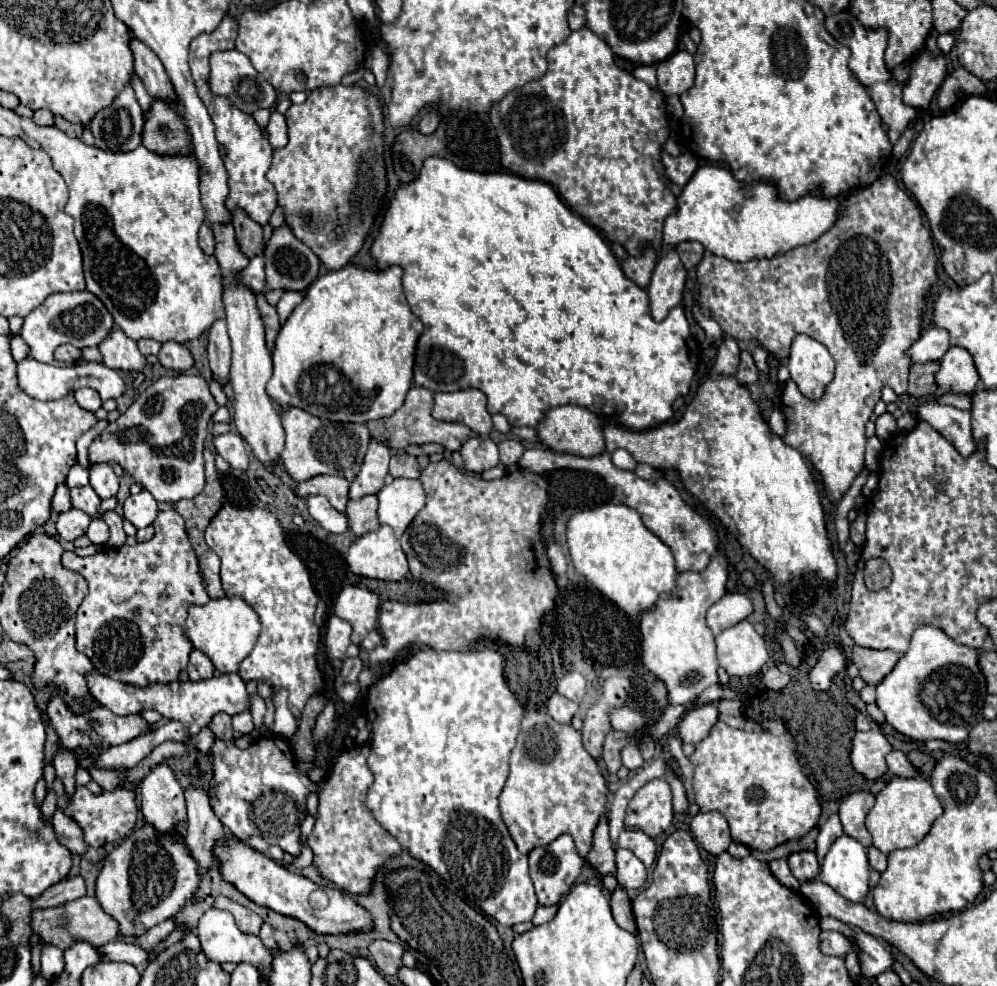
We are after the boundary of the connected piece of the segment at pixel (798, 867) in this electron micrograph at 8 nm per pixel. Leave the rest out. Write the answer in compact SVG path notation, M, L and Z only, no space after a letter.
M797 852L797 854L791 854L787 860L789 860L789 868L793 876L799 882L813 880L819 874L819 862L815 852Z

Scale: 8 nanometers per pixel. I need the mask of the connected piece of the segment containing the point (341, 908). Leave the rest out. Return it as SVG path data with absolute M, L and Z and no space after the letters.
M225 838L213 846L213 854L217 860L217 868L221 878L233 884L241 894L245 894L255 904L267 906L279 914L299 918L317 934L347 934L357 930L371 930L373 922L365 908L355 904L351 896L337 888L319 886L307 880L301 874L293 874L291 870L283 868L281 864L273 862L265 854L249 848L245 842L237 838Z

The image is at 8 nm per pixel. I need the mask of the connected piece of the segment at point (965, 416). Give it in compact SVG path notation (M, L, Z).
M929 400L919 404L919 418L929 422L937 432L941 432L961 456L969 458L977 450L971 434L969 412Z

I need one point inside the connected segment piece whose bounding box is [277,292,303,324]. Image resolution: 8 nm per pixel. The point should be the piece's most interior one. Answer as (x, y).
(289, 300)

